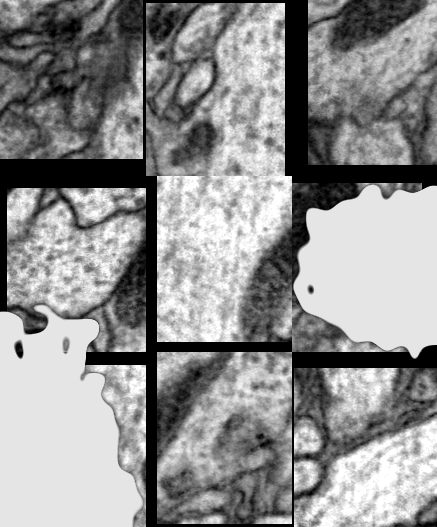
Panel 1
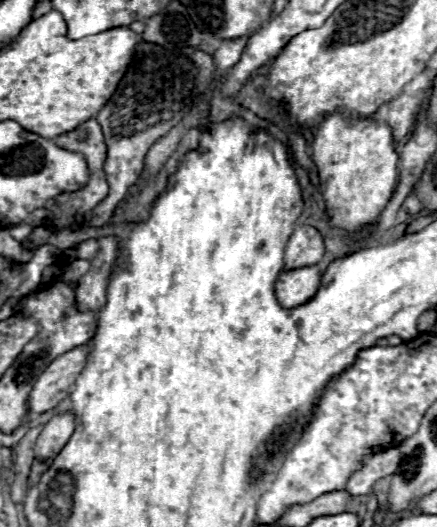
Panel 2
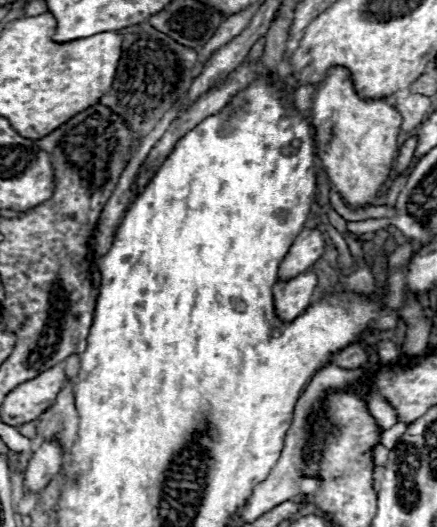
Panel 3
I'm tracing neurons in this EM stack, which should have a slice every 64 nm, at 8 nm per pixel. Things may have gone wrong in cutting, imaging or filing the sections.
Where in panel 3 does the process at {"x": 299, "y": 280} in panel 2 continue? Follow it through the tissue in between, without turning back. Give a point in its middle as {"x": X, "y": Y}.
{"x": 291, "y": 299}

